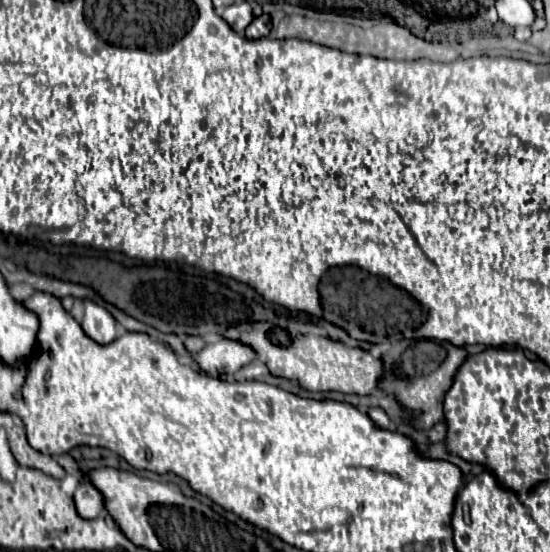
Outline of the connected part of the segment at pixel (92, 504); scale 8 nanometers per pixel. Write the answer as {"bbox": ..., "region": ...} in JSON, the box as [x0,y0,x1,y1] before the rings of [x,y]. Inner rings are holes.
{"bbox":[75,481,105,519],"region":[[[81,481],[75,495],[75,505],[79,515],[83,515],[83,519],[95,519],[105,511],[105,499],[101,495],[101,491],[91,483],[91,481]]]}

